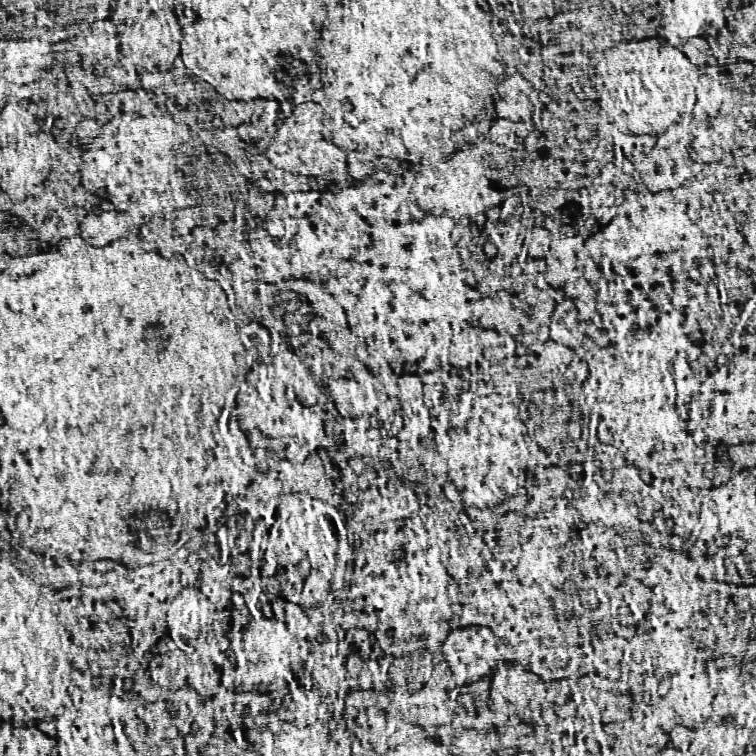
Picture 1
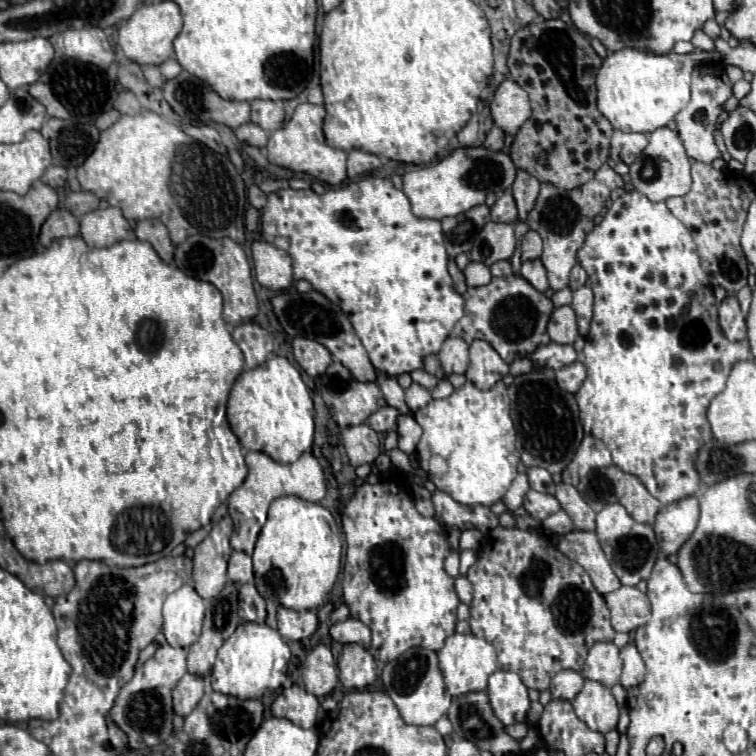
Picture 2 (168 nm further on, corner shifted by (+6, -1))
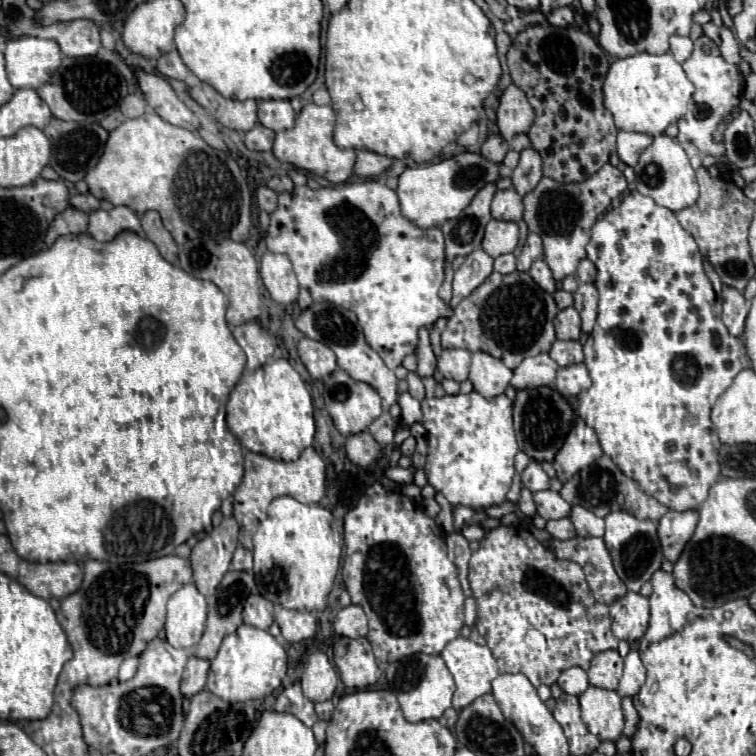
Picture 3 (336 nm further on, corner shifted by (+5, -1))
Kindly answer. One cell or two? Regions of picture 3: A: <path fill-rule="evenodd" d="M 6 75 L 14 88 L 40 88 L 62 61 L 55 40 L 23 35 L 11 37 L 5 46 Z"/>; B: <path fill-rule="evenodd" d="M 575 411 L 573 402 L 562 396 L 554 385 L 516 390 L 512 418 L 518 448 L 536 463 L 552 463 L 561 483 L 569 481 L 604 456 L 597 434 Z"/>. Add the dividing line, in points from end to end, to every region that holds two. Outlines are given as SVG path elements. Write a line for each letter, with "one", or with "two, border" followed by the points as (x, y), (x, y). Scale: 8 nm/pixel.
A: one
B: two, border (575, 414), (573, 426), (554, 456), (553, 463)

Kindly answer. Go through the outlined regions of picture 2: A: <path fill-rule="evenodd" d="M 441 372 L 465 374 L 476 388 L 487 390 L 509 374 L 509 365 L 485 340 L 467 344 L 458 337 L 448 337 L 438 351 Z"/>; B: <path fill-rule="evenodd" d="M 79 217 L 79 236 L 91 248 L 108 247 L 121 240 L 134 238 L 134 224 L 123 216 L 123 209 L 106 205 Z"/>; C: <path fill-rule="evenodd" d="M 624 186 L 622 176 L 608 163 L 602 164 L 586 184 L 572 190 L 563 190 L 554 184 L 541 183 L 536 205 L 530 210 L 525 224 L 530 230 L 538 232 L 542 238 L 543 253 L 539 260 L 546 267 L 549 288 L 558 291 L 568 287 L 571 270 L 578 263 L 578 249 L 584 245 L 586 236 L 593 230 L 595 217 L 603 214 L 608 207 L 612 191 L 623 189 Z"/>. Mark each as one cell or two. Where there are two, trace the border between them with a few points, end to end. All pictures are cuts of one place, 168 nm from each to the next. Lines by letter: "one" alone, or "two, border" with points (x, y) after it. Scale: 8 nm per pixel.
A: two, border (469, 345), (468, 365), (465, 373)
B: one
C: one

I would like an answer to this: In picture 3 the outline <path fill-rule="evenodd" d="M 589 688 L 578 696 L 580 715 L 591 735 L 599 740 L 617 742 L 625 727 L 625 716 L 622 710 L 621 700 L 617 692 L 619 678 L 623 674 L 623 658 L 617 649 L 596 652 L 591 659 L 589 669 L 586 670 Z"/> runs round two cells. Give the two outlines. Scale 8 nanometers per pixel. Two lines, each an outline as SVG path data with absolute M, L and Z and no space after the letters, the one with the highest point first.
M617 649L596 652L586 673L590 686L617 691L623 674L623 658Z
M590 685L578 696L580 715L591 735L617 742L625 727L621 700L617 691Z

